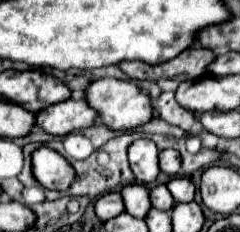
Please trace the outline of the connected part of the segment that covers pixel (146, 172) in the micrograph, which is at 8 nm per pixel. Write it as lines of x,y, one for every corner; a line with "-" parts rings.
147,138
135,140
129,146
129,164
131,164
131,170
133,170
137,182
151,184
157,178
157,174
159,174
157,154
159,154
159,150
157,150
155,142
147,140

